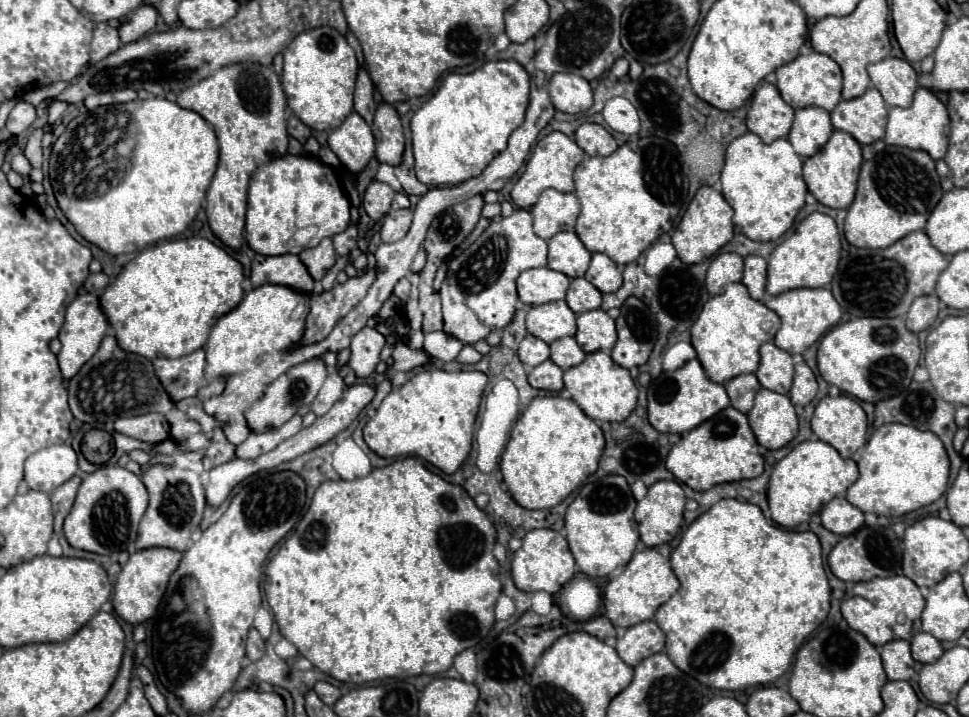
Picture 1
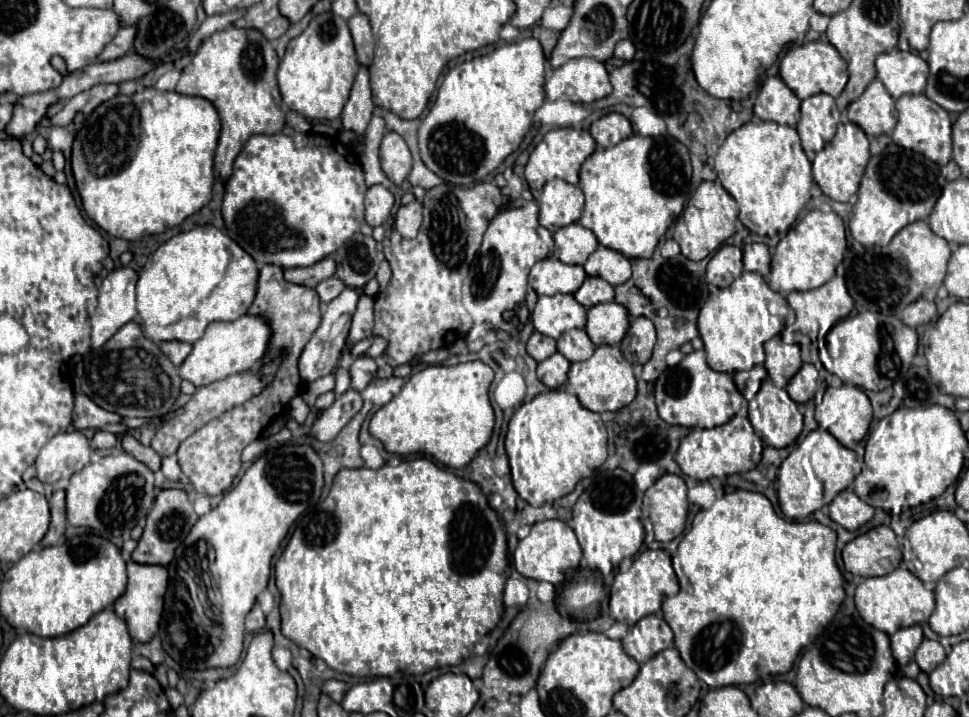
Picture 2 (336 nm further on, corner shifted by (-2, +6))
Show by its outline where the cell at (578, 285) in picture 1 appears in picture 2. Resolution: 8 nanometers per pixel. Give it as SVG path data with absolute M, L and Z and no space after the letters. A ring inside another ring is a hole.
M586 277L586 281L574 293L574 297L580 305L590 309L592 305L612 301L614 299L614 287L608 281L604 281L602 277Z

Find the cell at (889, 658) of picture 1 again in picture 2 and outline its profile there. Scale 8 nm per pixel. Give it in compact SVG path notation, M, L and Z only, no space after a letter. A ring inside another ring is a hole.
M912 625L906 629L896 631L890 641L892 641L892 655L898 661L900 667L904 667L906 663L910 663L914 659L914 651L918 649L918 645L922 643L924 633L920 625Z

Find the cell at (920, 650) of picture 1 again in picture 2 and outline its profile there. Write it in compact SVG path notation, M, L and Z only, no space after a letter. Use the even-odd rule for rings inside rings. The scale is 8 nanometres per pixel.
M924 639L916 651L916 663L924 673L934 671L946 659L946 651L938 641Z

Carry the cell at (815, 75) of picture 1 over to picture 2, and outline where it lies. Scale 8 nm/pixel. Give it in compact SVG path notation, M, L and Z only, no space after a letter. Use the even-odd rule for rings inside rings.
M818 39L812 43L790 47L780 61L780 77L794 91L798 99L808 99L816 93L828 93L832 97L838 97L846 87L848 71L846 61L840 57L836 47L826 39Z

